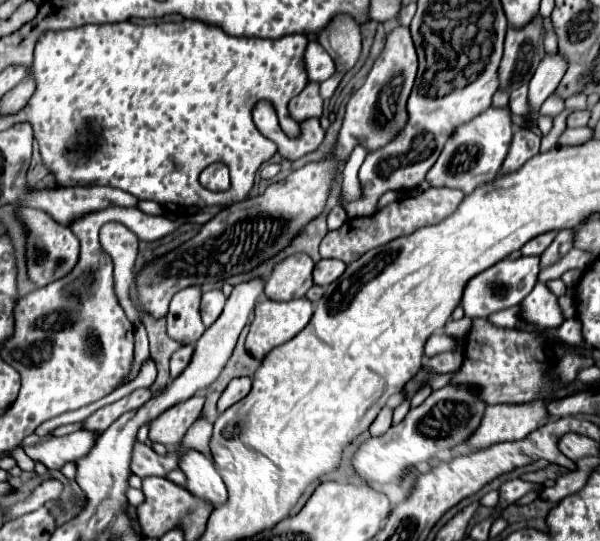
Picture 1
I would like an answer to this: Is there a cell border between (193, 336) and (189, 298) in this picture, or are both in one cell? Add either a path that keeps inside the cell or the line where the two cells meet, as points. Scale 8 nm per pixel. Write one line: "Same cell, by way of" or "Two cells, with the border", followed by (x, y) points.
Same cell, by way of (189, 311)

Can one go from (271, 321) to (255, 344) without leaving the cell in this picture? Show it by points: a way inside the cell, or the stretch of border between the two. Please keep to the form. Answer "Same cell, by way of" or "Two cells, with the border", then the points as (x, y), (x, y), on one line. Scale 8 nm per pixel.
Same cell, by way of (257, 331)

